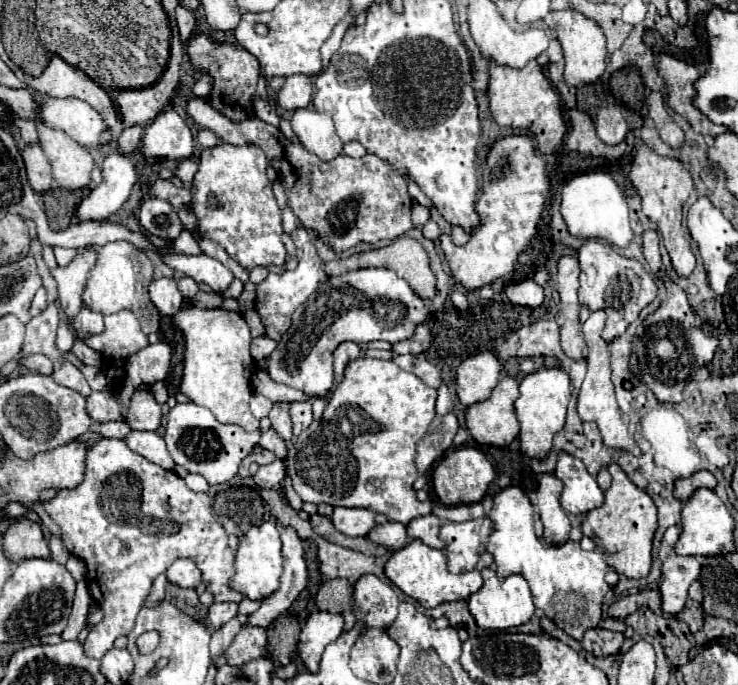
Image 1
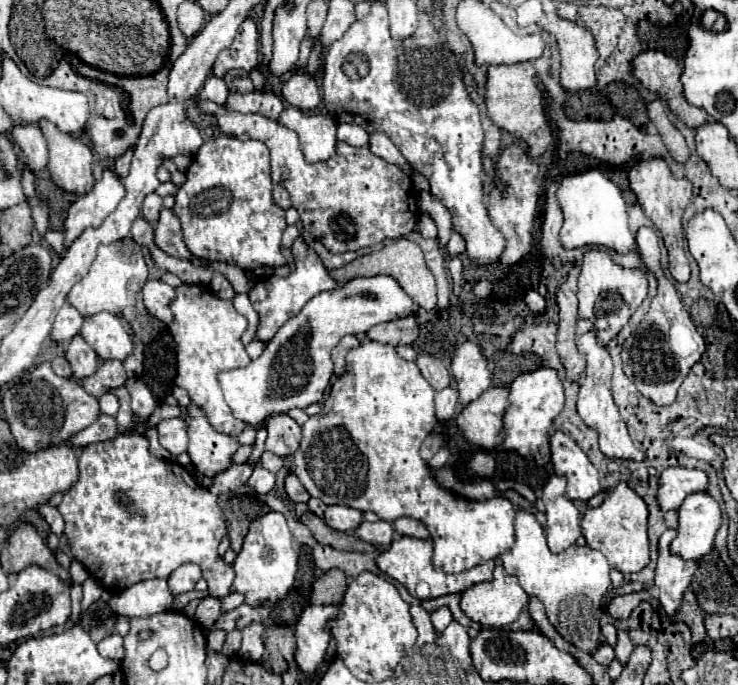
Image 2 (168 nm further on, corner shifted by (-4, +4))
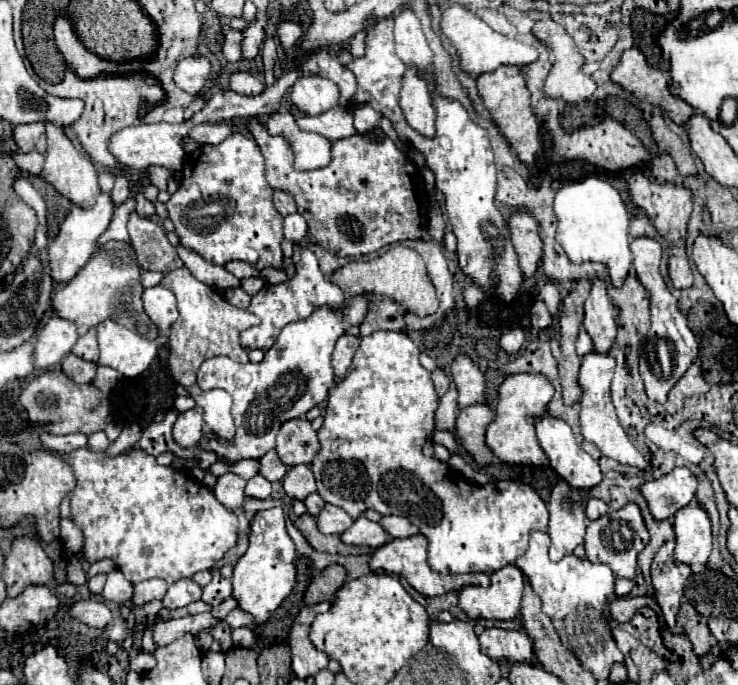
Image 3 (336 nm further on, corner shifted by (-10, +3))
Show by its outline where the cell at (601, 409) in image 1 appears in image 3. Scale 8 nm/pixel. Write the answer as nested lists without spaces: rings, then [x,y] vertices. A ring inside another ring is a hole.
[[[591,352],[583,358],[581,362],[581,370],[579,370],[579,386],[583,390],[581,394],[581,432],[583,438],[587,442],[593,442],[605,456],[627,464],[627,466],[637,466],[637,468],[645,468],[645,458],[641,456],[641,452],[629,442],[627,432],[623,430],[623,426],[617,420],[613,402],[611,402],[611,378],[613,378],[613,370],[615,370],[615,358],[609,354],[597,354]]]

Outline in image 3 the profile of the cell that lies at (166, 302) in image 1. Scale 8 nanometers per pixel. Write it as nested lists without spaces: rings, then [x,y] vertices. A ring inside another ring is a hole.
[[[153,286],[143,292],[143,308],[161,332],[169,330],[177,320],[175,294],[171,294],[171,290],[163,286]]]

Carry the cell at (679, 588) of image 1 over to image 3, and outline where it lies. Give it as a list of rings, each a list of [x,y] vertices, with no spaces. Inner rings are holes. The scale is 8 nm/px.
[[[673,540],[665,542],[655,554],[651,564],[651,582],[655,588],[655,600],[661,606],[663,618],[669,628],[675,628],[675,616],[679,612],[685,580],[691,574],[687,564],[673,562]]]

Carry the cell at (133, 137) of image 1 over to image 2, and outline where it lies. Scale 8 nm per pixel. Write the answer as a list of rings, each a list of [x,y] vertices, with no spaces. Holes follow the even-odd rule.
[[[129,147],[121,157],[117,157],[115,159],[115,173],[119,175],[119,177],[127,177],[127,173],[129,173],[129,165],[131,165],[131,159],[133,159],[133,147]]]

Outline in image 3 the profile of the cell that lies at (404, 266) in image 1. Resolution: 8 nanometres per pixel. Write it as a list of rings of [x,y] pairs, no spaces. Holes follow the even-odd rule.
[[[393,246],[383,256],[369,262],[363,262],[363,260],[347,262],[345,266],[335,270],[335,274],[331,276],[331,282],[335,282],[343,292],[351,296],[375,294],[375,296],[393,298],[397,304],[403,304],[409,312],[417,316],[433,314],[439,304],[435,296],[435,288],[427,276],[423,258],[419,258],[419,254],[407,246]]]

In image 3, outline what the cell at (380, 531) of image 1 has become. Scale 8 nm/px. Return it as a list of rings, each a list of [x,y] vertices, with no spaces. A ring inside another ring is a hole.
[[[359,516],[347,530],[341,534],[341,542],[353,544],[353,546],[369,546],[369,548],[379,548],[387,542],[385,530],[377,524],[367,520],[365,516]]]

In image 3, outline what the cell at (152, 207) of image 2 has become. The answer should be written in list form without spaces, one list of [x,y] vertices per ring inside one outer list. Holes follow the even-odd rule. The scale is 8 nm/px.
[[[139,194],[139,198],[135,198],[135,202],[137,202],[137,206],[135,206],[135,212],[137,212],[139,216],[153,216],[153,214],[155,214],[155,208],[153,208],[153,204],[151,204],[149,200],[145,200],[141,194]]]

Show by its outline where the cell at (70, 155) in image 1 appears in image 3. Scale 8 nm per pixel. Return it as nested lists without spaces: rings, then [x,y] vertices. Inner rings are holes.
[[[47,122],[45,126],[47,126],[47,150],[45,150],[45,166],[41,172],[43,180],[51,184],[61,196],[69,198],[73,204],[83,206],[83,208],[93,206],[95,198],[99,196],[97,170],[93,162],[73,146],[73,142],[65,136],[61,126],[55,126],[51,122]]]

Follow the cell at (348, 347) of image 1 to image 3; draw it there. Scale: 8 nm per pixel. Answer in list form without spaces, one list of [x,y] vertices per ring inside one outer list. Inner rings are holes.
[[[343,334],[343,336],[337,340],[335,350],[333,350],[333,358],[331,358],[333,372],[335,372],[337,378],[345,378],[345,376],[347,376],[349,364],[351,364],[351,360],[353,360],[357,348],[359,348],[359,338],[357,338],[357,336]]]

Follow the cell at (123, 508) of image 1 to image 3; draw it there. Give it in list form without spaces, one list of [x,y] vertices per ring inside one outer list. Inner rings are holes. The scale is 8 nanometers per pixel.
[[[79,448],[69,452],[65,462],[77,478],[69,498],[71,514],[85,534],[83,556],[91,564],[111,556],[127,580],[161,578],[175,584],[199,570],[209,570],[237,544],[237,516],[189,472],[159,466],[155,456],[143,450],[109,458],[105,452]]]

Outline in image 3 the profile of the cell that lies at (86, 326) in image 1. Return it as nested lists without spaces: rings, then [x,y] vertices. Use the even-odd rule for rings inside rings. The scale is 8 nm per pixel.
[[[105,320],[97,326],[97,340],[101,350],[97,364],[115,368],[127,378],[135,378],[145,372],[159,348],[167,344],[165,336],[149,340],[113,320]]]

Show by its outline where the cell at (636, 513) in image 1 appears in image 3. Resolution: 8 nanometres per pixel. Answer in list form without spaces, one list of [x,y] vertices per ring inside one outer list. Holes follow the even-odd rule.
[[[627,504],[621,510],[609,512],[599,520],[589,522],[587,534],[585,534],[585,558],[593,564],[607,564],[617,578],[635,578],[635,568],[637,568],[637,556],[639,552],[647,546],[649,542],[649,532],[645,528],[645,522],[641,518],[641,512],[637,504]]]

